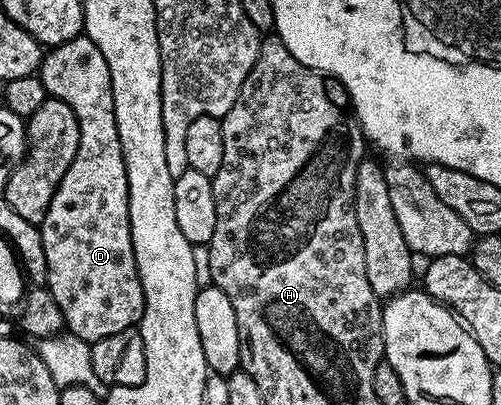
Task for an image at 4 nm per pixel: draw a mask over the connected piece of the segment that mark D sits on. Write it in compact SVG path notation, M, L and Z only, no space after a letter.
M82 36L46 49L41 59L39 77L48 97L63 100L63 104L75 112L81 129L75 160L71 160L67 176L59 180L59 188L55 188L47 216L43 216L39 227L43 256L47 256L45 282L51 296L55 296L55 304L59 304L59 312L63 312L65 330L92 344L124 330L133 330L145 311L145 297L131 244L129 189L123 148L119 144L119 128L115 124L111 72L107 68L107 60L103 60L103 52L95 48L88 36Z

